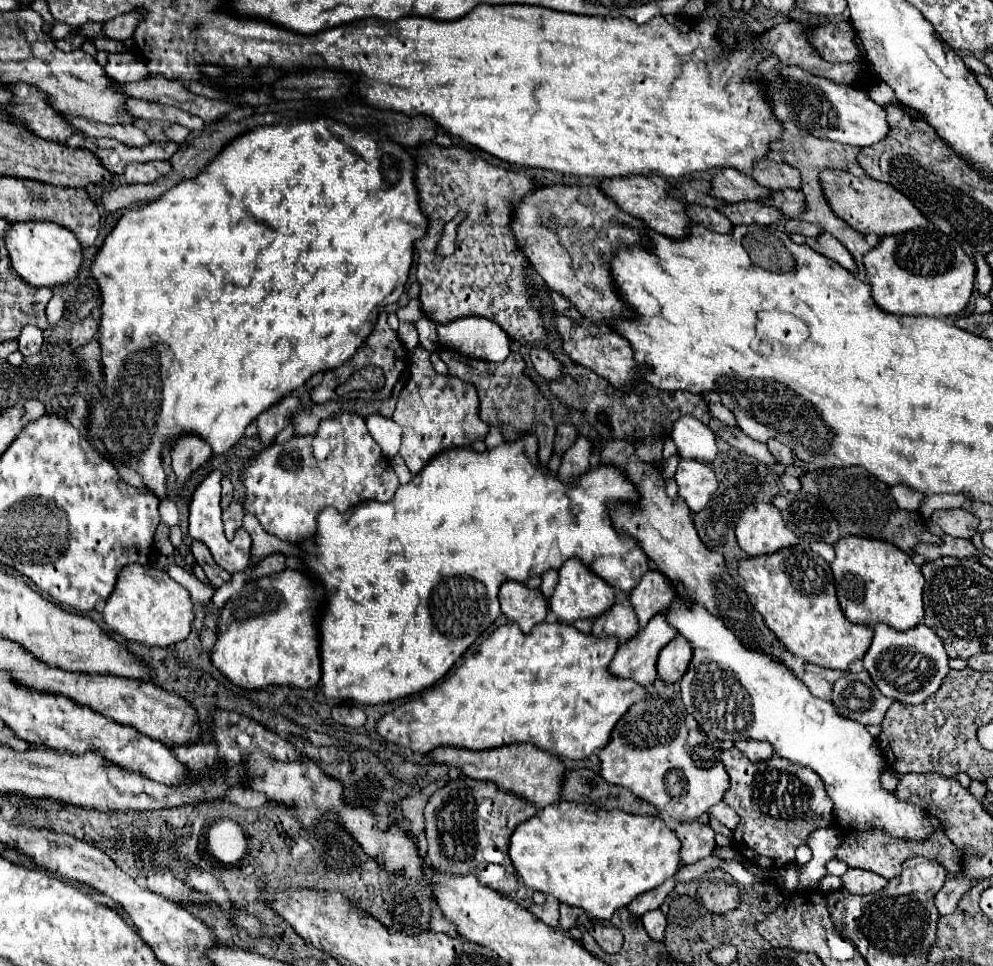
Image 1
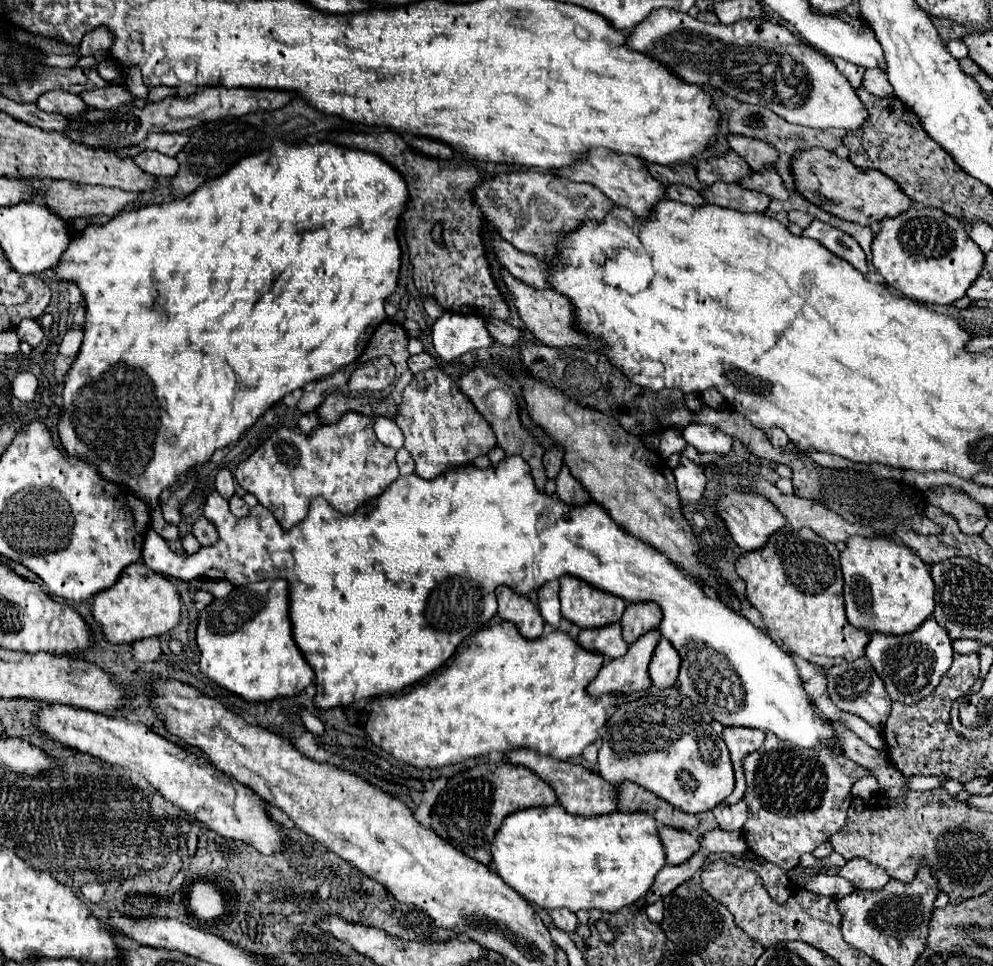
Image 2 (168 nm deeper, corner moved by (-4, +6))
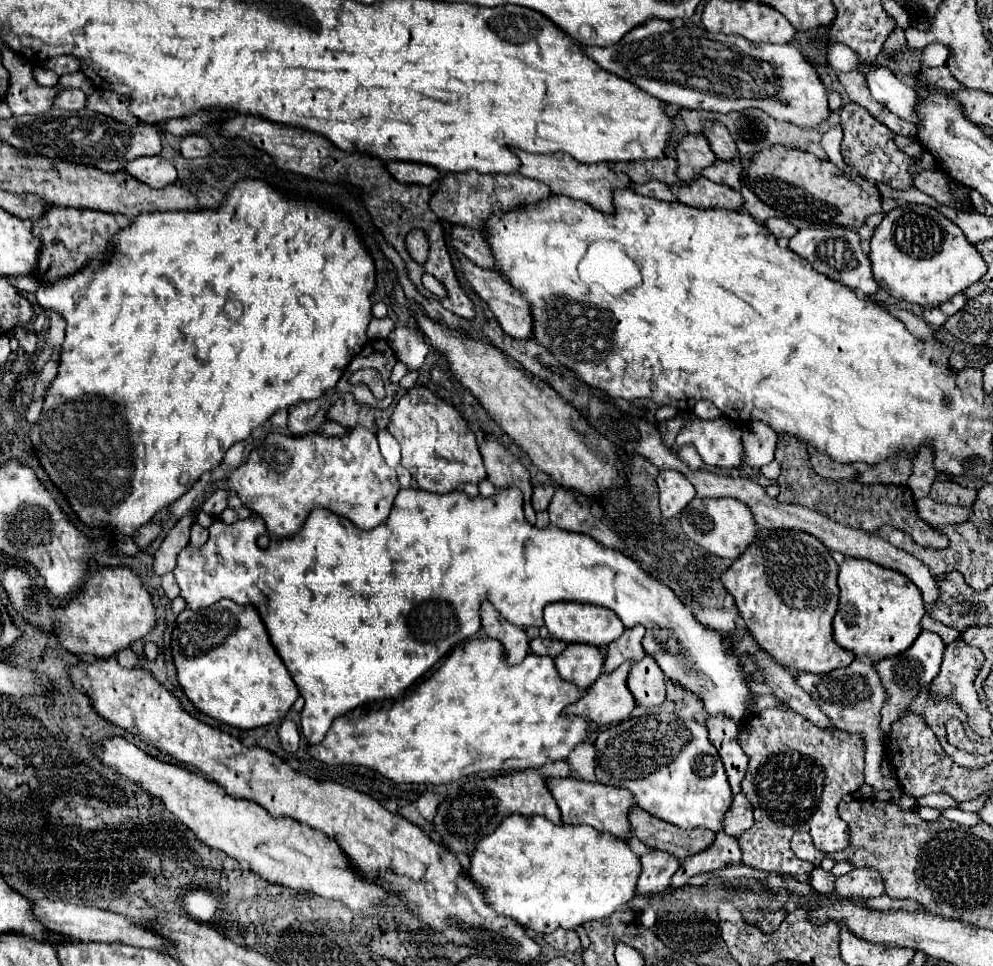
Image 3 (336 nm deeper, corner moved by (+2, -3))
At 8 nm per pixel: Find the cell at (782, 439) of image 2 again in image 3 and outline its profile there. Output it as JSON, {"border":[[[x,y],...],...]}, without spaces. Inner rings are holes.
{"border":[[[749,424],[743,432],[743,466],[761,468],[773,460],[777,446],[777,434],[765,424]]]}

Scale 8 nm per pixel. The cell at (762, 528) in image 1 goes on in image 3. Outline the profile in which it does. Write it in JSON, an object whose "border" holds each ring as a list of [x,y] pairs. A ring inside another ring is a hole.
{"border":[[[693,498],[681,512],[681,528],[701,548],[729,560],[741,556],[757,536],[757,522],[753,520],[753,512],[749,512],[743,502],[733,498]]]}

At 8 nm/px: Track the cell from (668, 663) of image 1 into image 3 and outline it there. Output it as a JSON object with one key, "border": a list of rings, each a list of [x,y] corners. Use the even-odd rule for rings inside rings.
{"border":[[[651,656],[633,664],[627,686],[639,706],[655,708],[665,700],[665,674]]]}

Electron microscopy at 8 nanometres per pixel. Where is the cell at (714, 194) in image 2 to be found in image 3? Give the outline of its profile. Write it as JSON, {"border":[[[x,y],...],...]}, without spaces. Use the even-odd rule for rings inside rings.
{"border":[[[701,178],[699,182],[693,182],[693,184],[683,184],[679,188],[671,186],[671,190],[681,204],[687,204],[693,208],[739,210],[745,204],[743,196],[737,190],[713,184],[707,178]]]}

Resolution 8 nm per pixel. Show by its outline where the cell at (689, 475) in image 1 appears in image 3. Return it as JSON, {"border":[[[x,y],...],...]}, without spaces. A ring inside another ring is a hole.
{"border":[[[661,470],[657,476],[657,486],[663,518],[675,518],[695,498],[695,488],[691,482],[675,470]]]}

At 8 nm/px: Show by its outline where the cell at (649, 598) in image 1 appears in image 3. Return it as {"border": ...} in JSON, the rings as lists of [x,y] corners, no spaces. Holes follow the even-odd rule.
{"border":[[[633,626],[623,632],[615,642],[607,646],[607,658],[605,658],[605,672],[613,672],[617,666],[621,666],[625,660],[641,660],[645,656],[643,650],[643,636],[645,628],[643,626]]]}

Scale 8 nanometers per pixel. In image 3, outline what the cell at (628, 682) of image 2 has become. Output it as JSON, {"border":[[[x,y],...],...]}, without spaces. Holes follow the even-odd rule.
{"border":[[[627,660],[623,666],[619,666],[613,672],[603,672],[585,692],[583,698],[579,698],[575,704],[565,708],[565,714],[575,716],[587,716],[591,722],[605,726],[605,724],[617,724],[629,718],[631,710],[635,708],[635,698],[629,692],[627,676],[631,670],[631,660]]]}

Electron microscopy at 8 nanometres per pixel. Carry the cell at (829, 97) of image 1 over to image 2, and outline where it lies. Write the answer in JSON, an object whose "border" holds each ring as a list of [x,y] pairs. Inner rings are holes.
{"border":[[[657,9],[651,11],[643,23],[633,27],[627,33],[625,47],[635,49],[643,55],[649,55],[651,59],[659,61],[663,67],[667,67],[673,75],[677,75],[681,81],[689,85],[699,87],[713,87],[719,89],[723,95],[735,97],[745,103],[753,105],[765,105],[779,117],[783,117],[789,123],[815,127],[815,129],[829,129],[829,127],[843,127],[847,131],[855,131],[863,127],[867,119],[867,109],[859,101],[855,89],[849,85],[849,81],[837,71],[835,63],[825,59],[817,49],[803,43],[799,35],[789,31],[787,27],[777,25],[775,21],[755,21],[755,19],[743,19],[733,25],[711,25],[703,23],[699,19],[693,19],[687,13],[673,11],[673,9]]]}

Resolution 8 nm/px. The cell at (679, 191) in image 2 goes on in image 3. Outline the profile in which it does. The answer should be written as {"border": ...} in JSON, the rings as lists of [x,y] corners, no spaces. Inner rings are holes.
{"border":[[[651,180],[647,184],[639,184],[637,192],[643,196],[649,196],[649,198],[655,198],[655,200],[663,200],[663,202],[677,202],[671,188],[663,182],[657,182],[657,180]]]}

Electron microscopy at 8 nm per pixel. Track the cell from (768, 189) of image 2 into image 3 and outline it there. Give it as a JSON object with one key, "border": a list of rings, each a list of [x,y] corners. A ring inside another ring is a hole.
{"border":[[[735,158],[731,162],[717,160],[711,168],[705,168],[703,174],[705,174],[705,178],[709,178],[715,184],[725,184],[735,190],[741,188],[741,160],[739,158]]]}

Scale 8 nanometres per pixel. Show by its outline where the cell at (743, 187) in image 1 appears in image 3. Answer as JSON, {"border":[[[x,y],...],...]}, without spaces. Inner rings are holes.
{"border":[[[687,136],[677,146],[677,162],[679,162],[677,176],[683,182],[691,184],[701,176],[701,172],[707,166],[717,162],[717,156],[703,136]]]}

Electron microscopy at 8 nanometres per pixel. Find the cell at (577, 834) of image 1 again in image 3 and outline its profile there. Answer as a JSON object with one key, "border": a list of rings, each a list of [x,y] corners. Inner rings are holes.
{"border":[[[507,816],[495,832],[479,842],[467,874],[485,888],[485,900],[503,916],[515,918],[523,928],[547,934],[555,928],[575,930],[589,920],[605,920],[635,896],[643,866],[627,840],[597,832],[583,824],[553,824],[543,816]]]}

